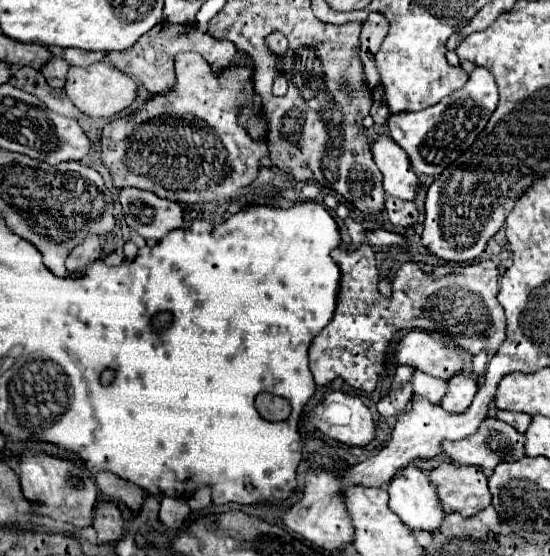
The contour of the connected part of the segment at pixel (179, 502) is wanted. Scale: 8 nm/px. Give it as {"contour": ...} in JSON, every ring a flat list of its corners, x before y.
{"contour":[[164,497,160,507,160,521,172,529,178,529,182,521,188,517,190,507,182,497]]}

